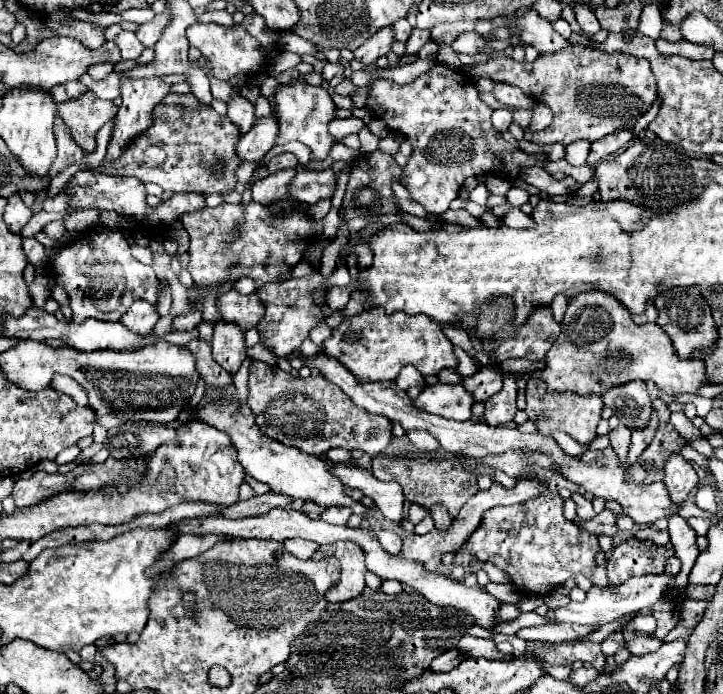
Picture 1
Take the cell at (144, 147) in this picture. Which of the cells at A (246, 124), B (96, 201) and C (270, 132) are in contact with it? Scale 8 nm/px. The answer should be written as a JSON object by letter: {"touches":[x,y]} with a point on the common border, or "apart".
{"A":{"touches":[234,123]},"B":{"touches":[121,175]},"C":{"touches":[235,150]}}

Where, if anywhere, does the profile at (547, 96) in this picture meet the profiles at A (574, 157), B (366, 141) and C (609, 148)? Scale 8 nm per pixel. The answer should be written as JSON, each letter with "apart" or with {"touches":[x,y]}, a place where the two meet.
{"A":{"touches":[578,140]},"B":"apart","C":{"touches":[611,133]}}

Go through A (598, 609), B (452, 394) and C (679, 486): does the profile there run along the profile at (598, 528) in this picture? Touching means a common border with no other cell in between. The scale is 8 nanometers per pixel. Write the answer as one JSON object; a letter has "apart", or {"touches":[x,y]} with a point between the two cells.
{"A":"apart","B":"apart","C":"apart"}

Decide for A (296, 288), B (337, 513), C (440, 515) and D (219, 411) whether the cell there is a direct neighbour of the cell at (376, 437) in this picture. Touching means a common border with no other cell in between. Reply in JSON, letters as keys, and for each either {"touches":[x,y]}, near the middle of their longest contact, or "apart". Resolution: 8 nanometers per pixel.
{"A":{"touches":[281,369]},"B":"apart","C":"apart","D":{"touches":[275,438]}}

